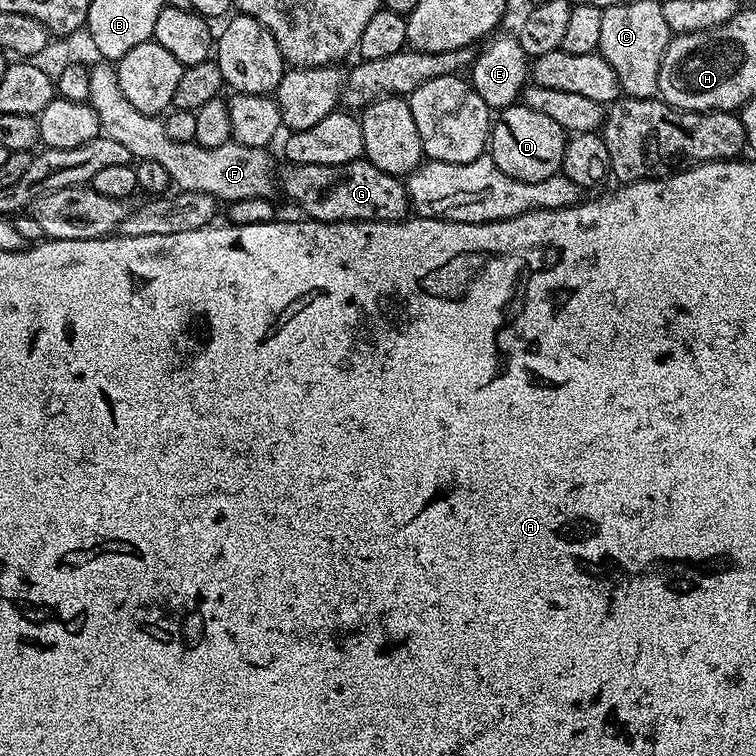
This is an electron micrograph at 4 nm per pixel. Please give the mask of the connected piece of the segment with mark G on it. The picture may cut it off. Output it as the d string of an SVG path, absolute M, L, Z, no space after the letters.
M363 158L338 166L294 164L278 172L278 188L285 192L309 220L333 224L339 220L381 220L389 224L410 216L408 185Z

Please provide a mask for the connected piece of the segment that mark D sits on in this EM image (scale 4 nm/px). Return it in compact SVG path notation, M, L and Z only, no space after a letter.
M517 102L495 117L490 133L490 155L502 174L510 174L510 178L518 178L522 182L542 182L542 178L550 178L560 172L565 139L564 128L558 126L554 118L549 118L547 114L538 114L538 110L530 110L530 106Z

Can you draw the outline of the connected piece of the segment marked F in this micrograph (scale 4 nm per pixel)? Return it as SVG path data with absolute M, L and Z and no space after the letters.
M96 62L88 68L90 74L90 103L98 114L100 131L126 146L137 161L150 159L167 171L171 183L182 192L210 194L217 201L231 202L242 198L273 195L274 168L272 160L263 148L247 148L235 142L222 146L202 146L195 142L179 144L166 134L166 126L160 116L147 116L142 110L134 110L126 94L118 86L115 67L108 62Z

